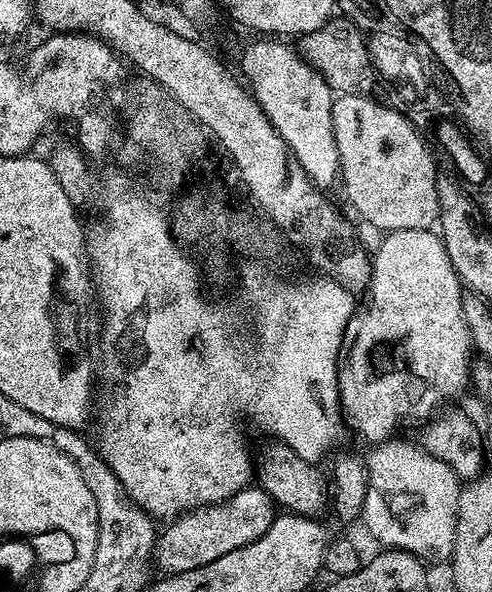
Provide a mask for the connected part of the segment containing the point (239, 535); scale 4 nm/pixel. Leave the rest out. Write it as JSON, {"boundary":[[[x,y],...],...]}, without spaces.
{"boundary":[[[249,486],[232,497],[190,511],[174,521],[157,537],[154,564],[165,575],[179,574],[203,567],[236,548],[247,546],[259,539],[273,524],[278,515],[276,504],[259,486]]]}

